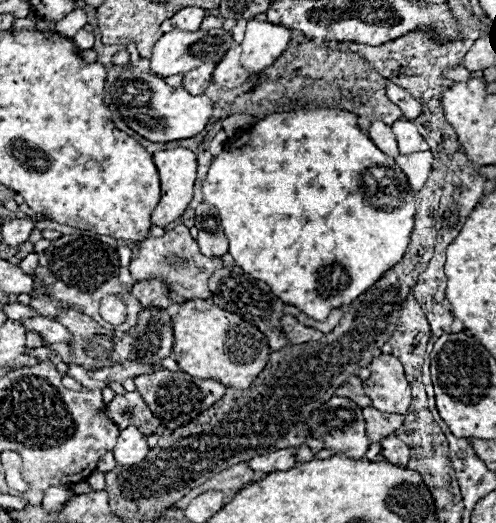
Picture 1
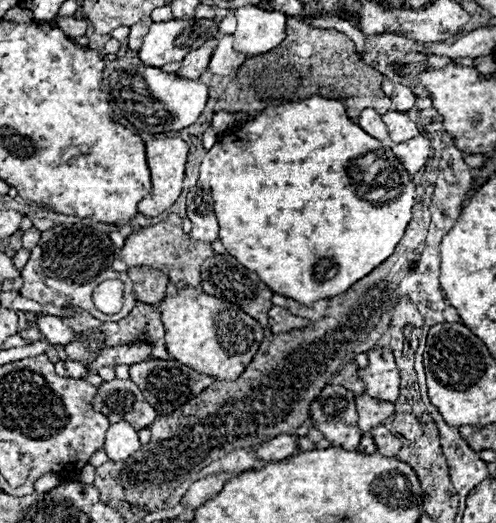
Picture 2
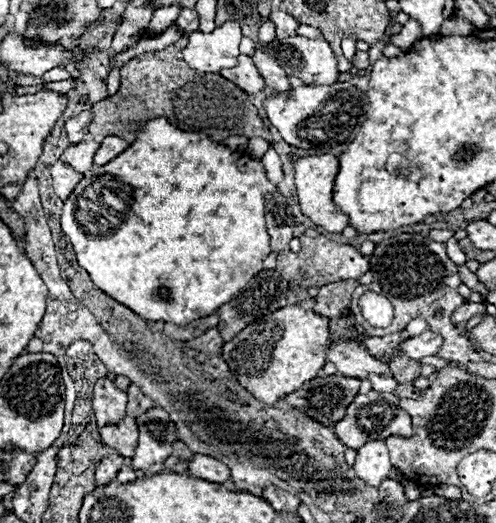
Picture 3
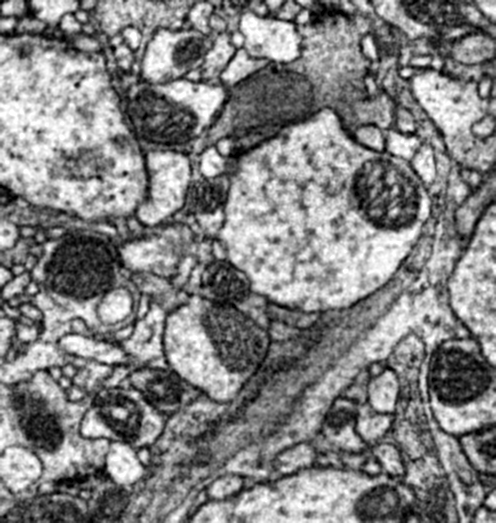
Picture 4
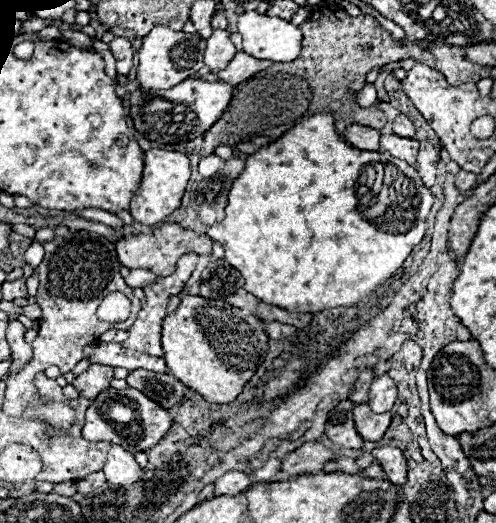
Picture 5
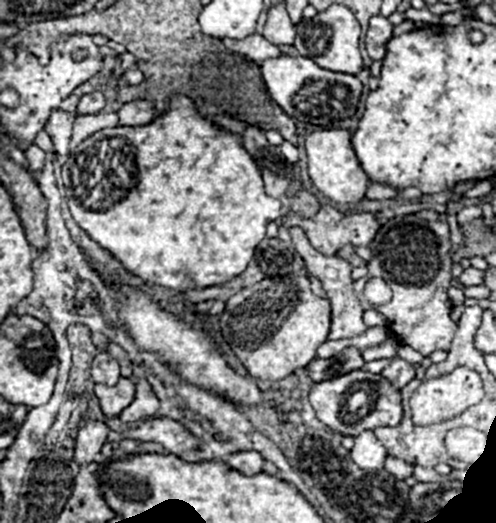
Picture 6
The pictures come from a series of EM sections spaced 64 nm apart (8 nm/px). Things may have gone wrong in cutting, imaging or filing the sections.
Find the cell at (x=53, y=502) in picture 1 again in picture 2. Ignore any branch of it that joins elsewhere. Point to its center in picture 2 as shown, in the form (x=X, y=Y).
(x=47, y=482)

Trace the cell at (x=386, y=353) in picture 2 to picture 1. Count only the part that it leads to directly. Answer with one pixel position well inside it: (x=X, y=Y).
(x=390, y=392)

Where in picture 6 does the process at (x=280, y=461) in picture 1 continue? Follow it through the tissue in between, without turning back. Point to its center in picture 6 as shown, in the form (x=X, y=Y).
(x=166, y=432)

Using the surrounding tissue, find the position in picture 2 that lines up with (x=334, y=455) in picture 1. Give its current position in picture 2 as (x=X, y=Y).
(x=328, y=443)

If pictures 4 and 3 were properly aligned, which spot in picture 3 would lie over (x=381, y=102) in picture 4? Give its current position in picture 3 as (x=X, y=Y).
(x=103, y=115)

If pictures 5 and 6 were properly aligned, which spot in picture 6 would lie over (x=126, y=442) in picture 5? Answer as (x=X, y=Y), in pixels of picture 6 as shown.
(x=358, y=424)

